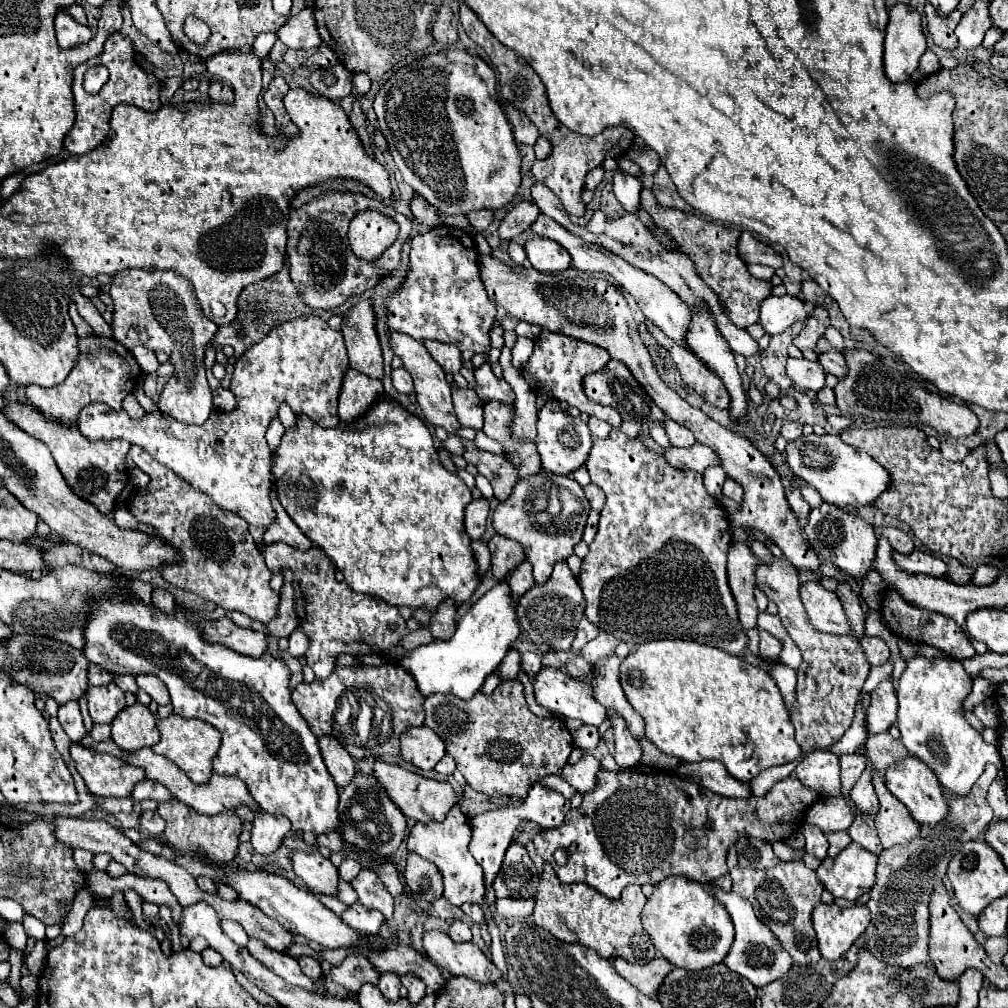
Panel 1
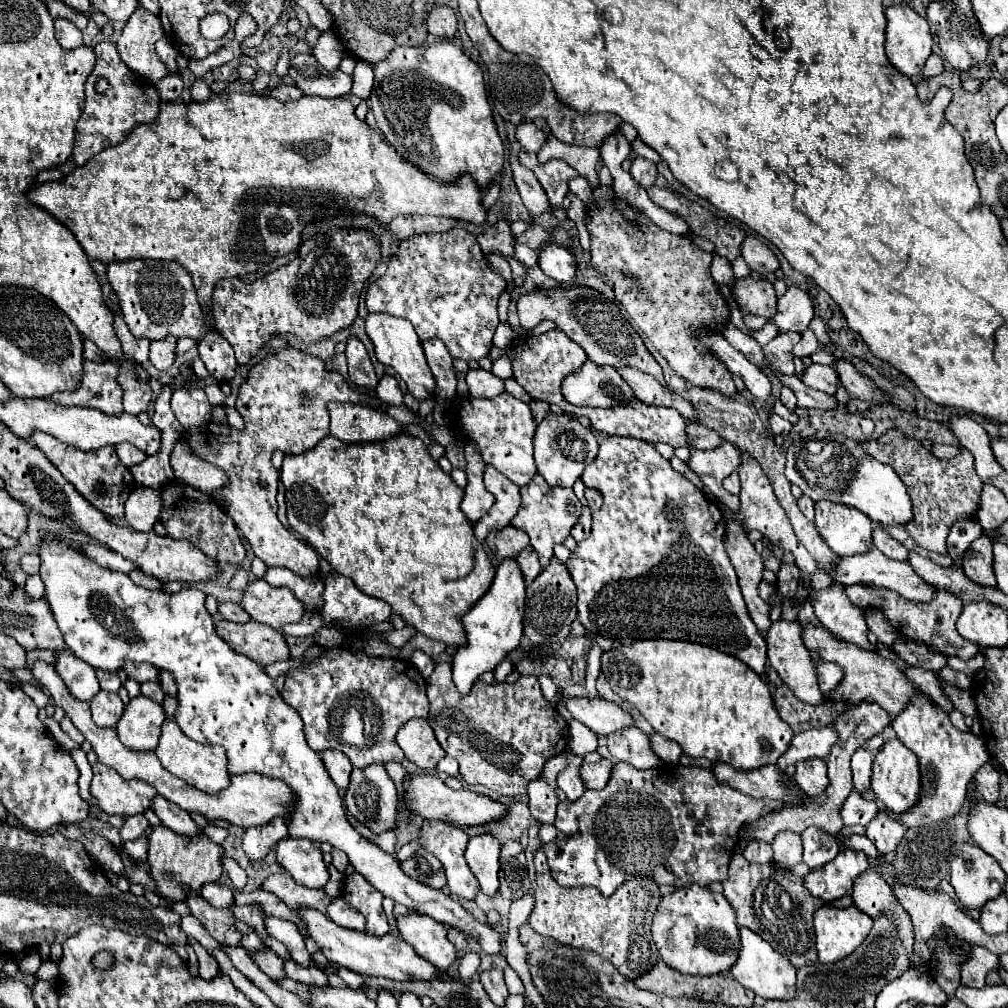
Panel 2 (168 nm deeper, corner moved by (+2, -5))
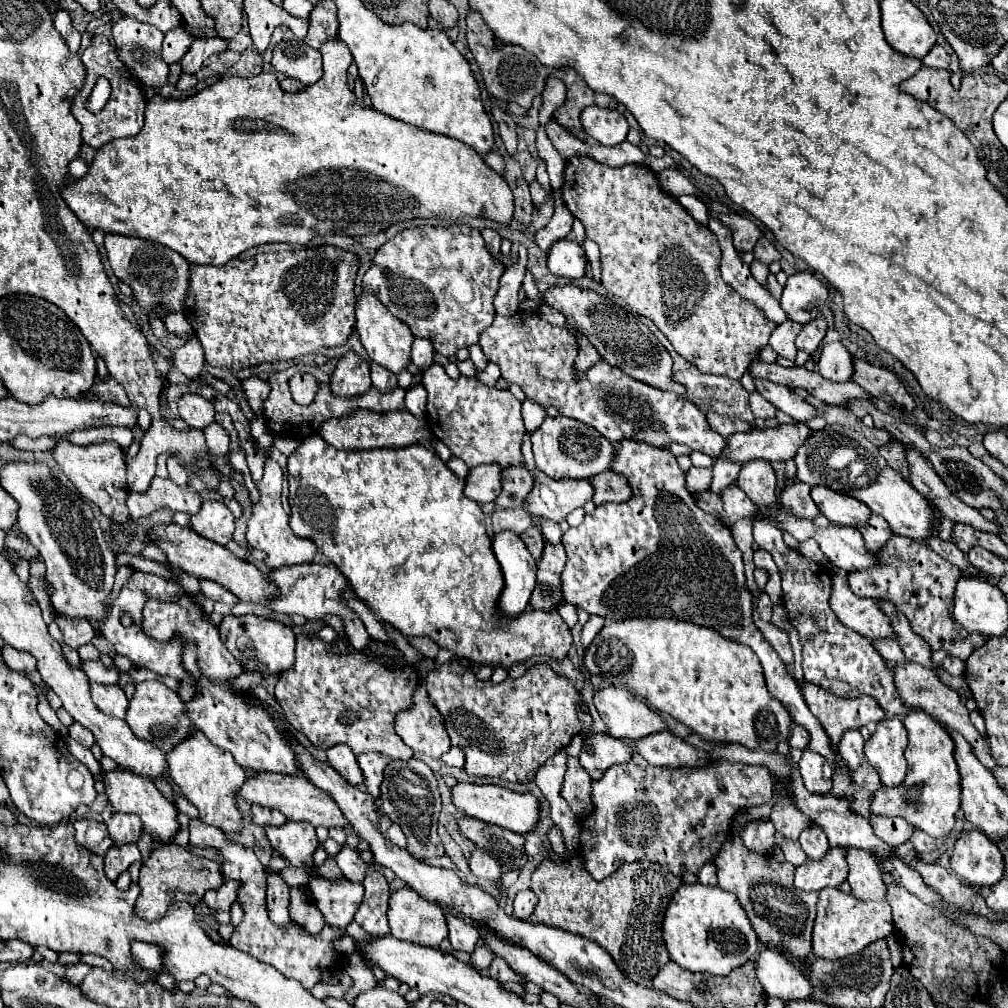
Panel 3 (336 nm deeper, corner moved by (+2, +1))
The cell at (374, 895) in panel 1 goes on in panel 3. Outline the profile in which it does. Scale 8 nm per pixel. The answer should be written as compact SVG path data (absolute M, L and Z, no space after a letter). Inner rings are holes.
M371 871L363 881L363 887L365 887L365 897L359 911L355 913L355 923L361 925L369 935L381 937L389 933L389 925L385 917L385 909L389 901L387 879L383 873Z

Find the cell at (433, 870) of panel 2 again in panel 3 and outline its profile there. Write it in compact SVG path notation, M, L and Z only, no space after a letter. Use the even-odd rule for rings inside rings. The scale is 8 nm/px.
M391 761L385 767L381 783L381 799L379 805L385 811L385 815L391 819L391 823L401 825L405 837L407 837L407 851L415 859L429 859L443 855L443 843L437 835L437 819L441 813L441 795L437 789L437 777L435 773L421 761Z

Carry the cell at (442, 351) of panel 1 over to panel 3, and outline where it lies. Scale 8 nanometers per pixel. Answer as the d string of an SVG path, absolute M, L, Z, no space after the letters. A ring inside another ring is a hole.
M415 339L413 345L411 345L411 363L417 369L425 371L433 363L433 353L435 353L435 349L433 349L431 341L427 341L427 339Z

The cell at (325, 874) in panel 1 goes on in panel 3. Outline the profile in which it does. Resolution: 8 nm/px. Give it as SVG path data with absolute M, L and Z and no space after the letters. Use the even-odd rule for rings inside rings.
M287 821L279 827L269 825L265 833L273 849L285 859L289 859L293 867L313 867L313 851L319 845L313 825L309 825L307 821Z

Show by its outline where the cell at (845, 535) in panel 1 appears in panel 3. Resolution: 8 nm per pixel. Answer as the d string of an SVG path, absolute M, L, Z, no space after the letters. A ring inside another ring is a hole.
M811 487L811 497L817 503L819 511L835 525L853 525L857 529L865 527L867 519L869 519L869 507L861 505L861 501L837 493L829 487Z

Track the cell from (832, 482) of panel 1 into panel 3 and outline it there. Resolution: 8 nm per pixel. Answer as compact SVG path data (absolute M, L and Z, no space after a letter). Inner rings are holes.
M847 429L835 439L837 431L817 431L795 455L797 479L807 485L823 485L835 491L847 493L863 501L875 515L881 515L895 535L903 535L915 541L929 539L933 535L933 509L927 505L925 497L909 485L897 471L893 471L887 461L879 455L879 449L865 439L861 433Z

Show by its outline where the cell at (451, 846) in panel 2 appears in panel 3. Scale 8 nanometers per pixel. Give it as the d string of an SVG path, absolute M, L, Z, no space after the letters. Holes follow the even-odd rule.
M393 823L389 829L387 829L387 837L389 837L389 841L393 843L393 845L397 845L397 847L405 847L405 835L403 835L403 831L401 831L401 827L397 825L397 823Z

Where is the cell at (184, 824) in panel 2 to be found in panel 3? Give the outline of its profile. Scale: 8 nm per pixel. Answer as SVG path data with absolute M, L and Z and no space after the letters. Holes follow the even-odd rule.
M193 819L189 829L191 829L191 845L215 849L221 857L223 877L241 881L241 893L237 893L237 901L243 907L245 915L243 915L241 925L233 931L233 935L229 939L229 943L235 949L241 949L241 951L249 953L251 957L273 965L285 977L301 981L301 985L305 989L311 989L315 983L319 983L323 973L337 969L337 961L341 963L343 957L335 951L333 943L341 937L341 929L325 927L317 935L307 933L303 927L299 927L295 923L289 925L289 929L277 929L277 925L273 925L269 921L269 915L265 913L265 867L261 865L257 855L249 847L229 841L227 835L221 833L221 829L209 827L209 825L201 823L199 819Z

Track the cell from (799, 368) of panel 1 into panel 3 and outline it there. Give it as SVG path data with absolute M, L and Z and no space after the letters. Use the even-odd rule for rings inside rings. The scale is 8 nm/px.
M839 341L827 343L821 351L817 371L829 381L837 381L837 383L849 381L853 375L853 355Z

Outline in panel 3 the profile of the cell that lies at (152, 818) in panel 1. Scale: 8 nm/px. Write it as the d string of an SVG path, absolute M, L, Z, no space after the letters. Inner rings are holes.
M113 813L111 819L107 821L107 829L109 829L109 837L113 839L115 845L137 843L143 833L141 819L131 813Z

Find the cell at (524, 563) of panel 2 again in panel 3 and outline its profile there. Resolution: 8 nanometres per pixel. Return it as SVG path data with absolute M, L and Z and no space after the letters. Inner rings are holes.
M533 525L531 529L527 529L525 533L521 533L521 539L525 541L527 549L531 551L533 559L541 559L541 553L543 553L543 537L541 537L541 531Z

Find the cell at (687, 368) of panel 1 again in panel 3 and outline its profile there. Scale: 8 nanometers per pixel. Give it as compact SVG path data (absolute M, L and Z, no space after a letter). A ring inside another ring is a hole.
M577 155L567 161L561 195L567 209L585 225L587 237L601 249L601 285L627 301L639 315L649 317L665 333L675 351L695 363L703 373L741 379L751 361L757 359L759 349L769 343L769 335L777 325L765 319L757 305L751 305L751 301L737 297L737 293L729 289L719 271L721 249L717 237L705 225L695 223L693 217L677 205L675 197L659 187L655 173L645 165L613 169L587 155Z

